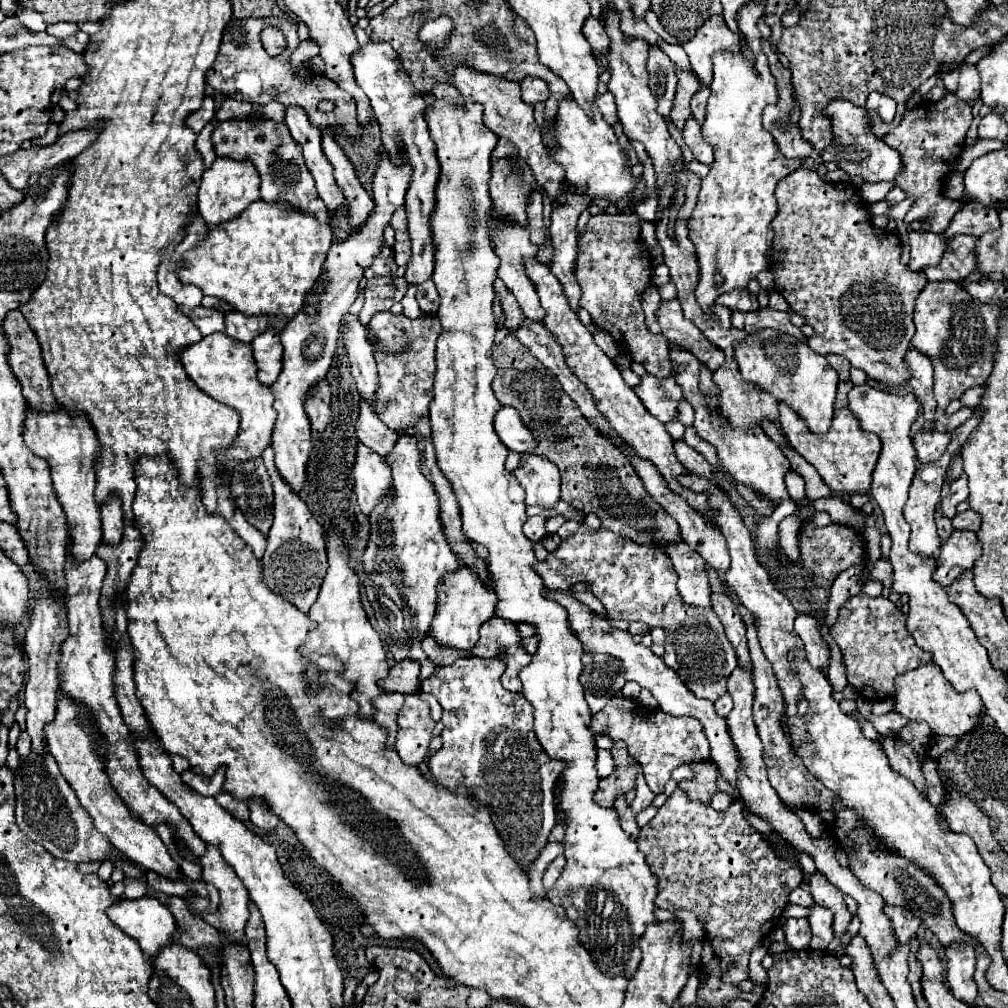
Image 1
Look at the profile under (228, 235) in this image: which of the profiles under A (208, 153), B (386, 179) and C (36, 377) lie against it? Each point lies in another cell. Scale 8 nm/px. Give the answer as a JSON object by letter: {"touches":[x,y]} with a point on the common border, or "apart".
{"A":"apart","B":{"touches":[325,258]},"C":"apart"}

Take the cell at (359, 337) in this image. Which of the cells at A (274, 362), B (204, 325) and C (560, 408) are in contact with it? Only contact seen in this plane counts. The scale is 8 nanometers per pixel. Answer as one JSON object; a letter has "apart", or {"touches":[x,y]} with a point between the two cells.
{"A":"apart","B":"apart","C":"apart"}

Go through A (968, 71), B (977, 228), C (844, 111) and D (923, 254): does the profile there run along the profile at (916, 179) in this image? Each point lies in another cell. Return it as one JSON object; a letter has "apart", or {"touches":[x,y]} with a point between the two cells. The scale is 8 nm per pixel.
{"A":{"touches":[960,98]},"B":{"touches":[952,218]},"C":{"touches":[899,155]},"D":{"touches":[925,226]}}

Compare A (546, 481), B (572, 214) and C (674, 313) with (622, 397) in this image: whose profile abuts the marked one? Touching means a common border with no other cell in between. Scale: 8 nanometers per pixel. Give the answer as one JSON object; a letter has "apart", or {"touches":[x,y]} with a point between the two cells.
{"A":"apart","B":{"touches":[562,288]},"C":"apart"}

